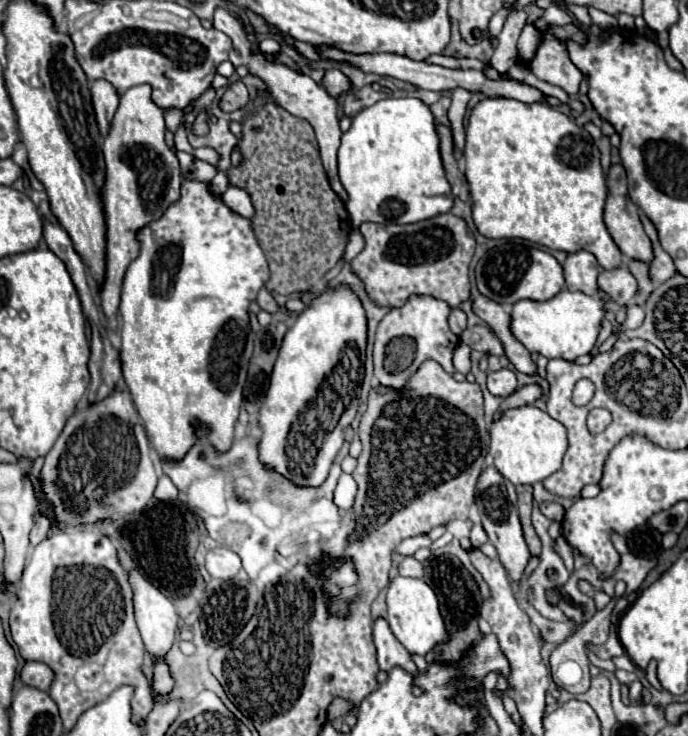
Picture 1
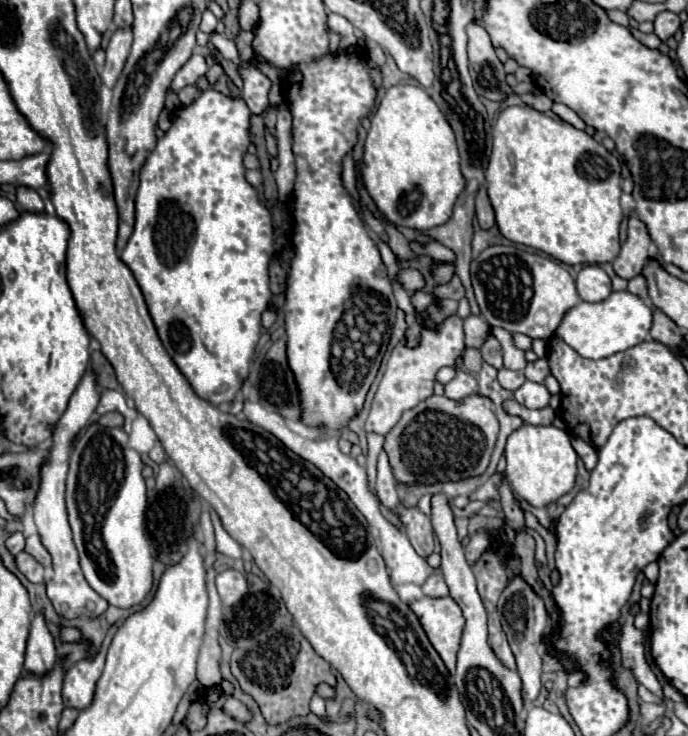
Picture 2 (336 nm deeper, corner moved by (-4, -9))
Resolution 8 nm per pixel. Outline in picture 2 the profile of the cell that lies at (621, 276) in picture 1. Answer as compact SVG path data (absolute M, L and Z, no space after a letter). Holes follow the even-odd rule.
M629 218L629 230L627 240L621 246L619 256L613 262L613 270L617 276L631 280L641 274L641 268L645 266L651 252L651 238L647 234L647 228L641 220Z

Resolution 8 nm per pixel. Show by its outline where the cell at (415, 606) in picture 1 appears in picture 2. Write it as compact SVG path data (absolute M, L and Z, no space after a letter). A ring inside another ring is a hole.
M423 596L409 604L411 610L421 620L423 630L429 636L429 642L439 652L441 660L449 668L449 674L455 672L455 654L459 650L461 630L463 630L463 616L461 608L453 602L451 596L445 598L429 598Z

